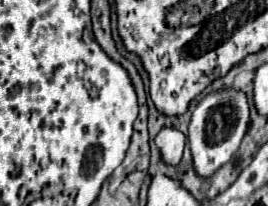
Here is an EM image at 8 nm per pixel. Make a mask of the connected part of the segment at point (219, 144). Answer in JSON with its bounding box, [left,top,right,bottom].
[188,88,250,178]

